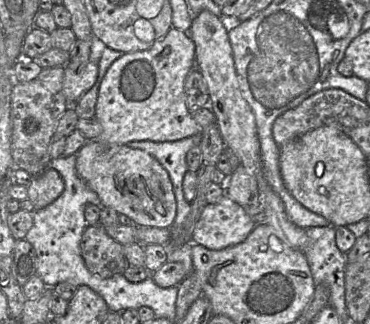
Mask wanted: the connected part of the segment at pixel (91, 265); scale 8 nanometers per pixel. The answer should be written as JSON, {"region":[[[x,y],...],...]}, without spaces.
{"region":[[[101,225],[85,228],[80,250],[89,272],[103,279],[123,274],[129,266],[123,254],[123,245],[106,234]]]}

